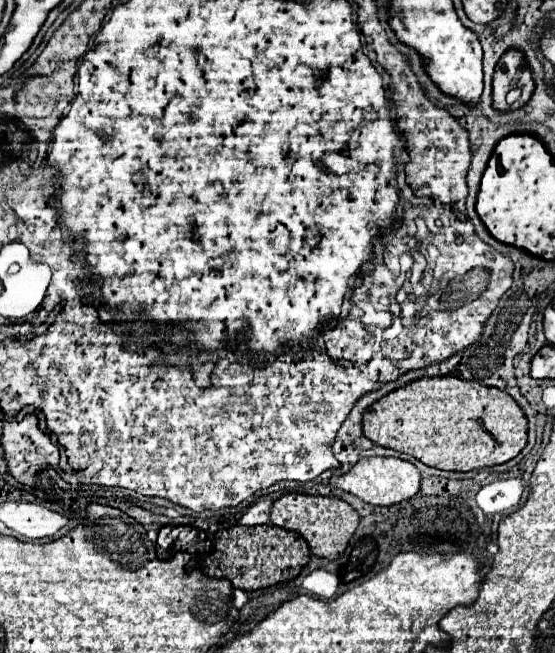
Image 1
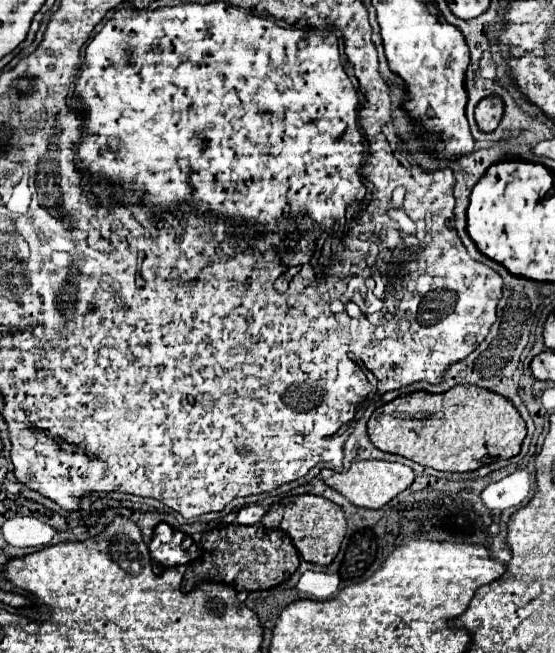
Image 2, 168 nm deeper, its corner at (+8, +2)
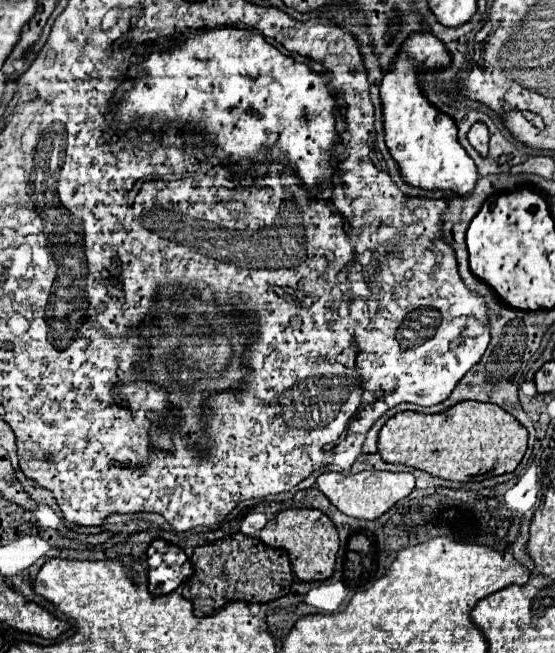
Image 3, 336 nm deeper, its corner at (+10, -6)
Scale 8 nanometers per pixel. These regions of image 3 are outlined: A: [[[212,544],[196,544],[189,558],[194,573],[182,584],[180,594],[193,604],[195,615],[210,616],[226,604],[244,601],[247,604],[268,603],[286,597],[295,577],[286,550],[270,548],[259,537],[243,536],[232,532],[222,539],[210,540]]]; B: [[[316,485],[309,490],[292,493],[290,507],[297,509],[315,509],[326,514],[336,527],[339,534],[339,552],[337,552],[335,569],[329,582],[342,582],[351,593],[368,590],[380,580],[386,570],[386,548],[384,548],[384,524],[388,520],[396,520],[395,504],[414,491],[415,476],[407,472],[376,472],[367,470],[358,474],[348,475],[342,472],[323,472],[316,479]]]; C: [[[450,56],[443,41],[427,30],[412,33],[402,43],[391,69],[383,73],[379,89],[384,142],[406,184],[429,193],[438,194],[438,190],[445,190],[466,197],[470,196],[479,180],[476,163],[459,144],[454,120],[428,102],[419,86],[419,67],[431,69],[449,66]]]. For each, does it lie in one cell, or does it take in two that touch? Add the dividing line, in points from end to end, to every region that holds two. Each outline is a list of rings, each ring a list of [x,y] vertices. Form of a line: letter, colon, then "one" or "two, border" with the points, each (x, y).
A: one
B: two, border (315, 487), (332, 504), (348, 516), (373, 520), (390, 507), (394, 507)
C: one

